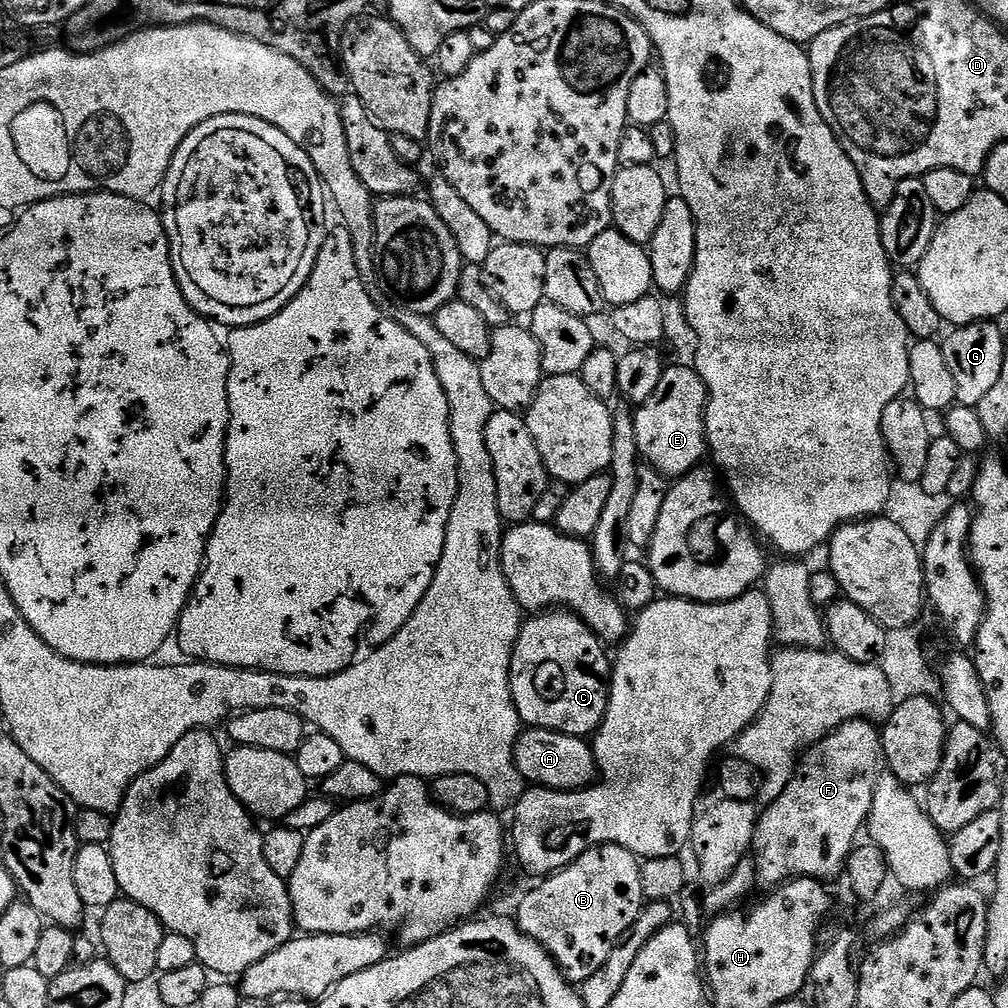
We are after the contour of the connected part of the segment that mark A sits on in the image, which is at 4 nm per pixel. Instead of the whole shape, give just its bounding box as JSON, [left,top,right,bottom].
[516,728,597,792]

